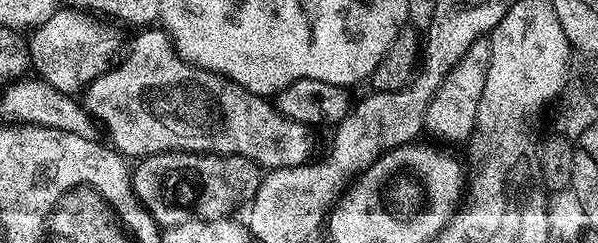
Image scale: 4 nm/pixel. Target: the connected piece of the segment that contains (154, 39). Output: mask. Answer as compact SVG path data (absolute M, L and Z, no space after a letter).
M142 29L135 35L138 36L131 41L130 52L123 57L122 63L115 62L84 91L86 110L100 124L115 151L126 157L159 155L162 151L189 151L191 155L239 155L248 157L263 169L298 167L311 158L311 128L284 117L284 113L280 113L267 96L252 93L225 75L217 75L191 63L179 54L174 40L165 30Z

